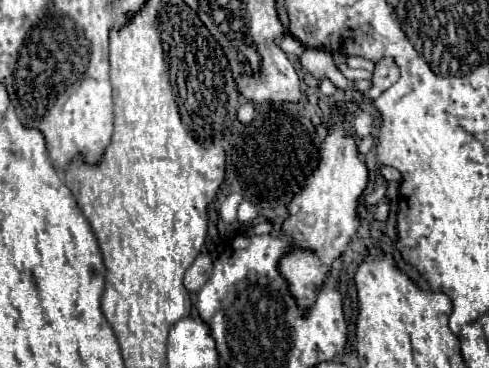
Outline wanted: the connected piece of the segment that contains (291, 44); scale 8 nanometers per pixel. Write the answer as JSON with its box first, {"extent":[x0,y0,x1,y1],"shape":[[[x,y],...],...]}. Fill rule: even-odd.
{"extent":[277,36,305,56],"shape":[[[287,36],[287,38],[283,38],[283,40],[277,40],[277,44],[279,44],[287,54],[301,56],[301,54],[305,52],[305,46],[303,46],[303,44],[299,44],[293,36]],[[301,48],[303,48],[303,52],[301,52]]]}

